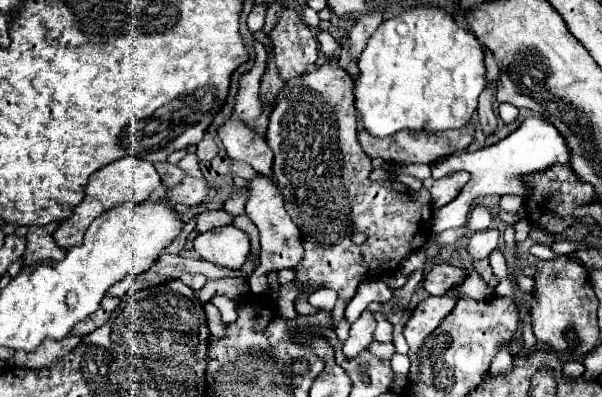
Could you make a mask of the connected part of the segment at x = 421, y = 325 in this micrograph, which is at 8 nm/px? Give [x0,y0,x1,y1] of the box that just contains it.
[405,283,461,381]

